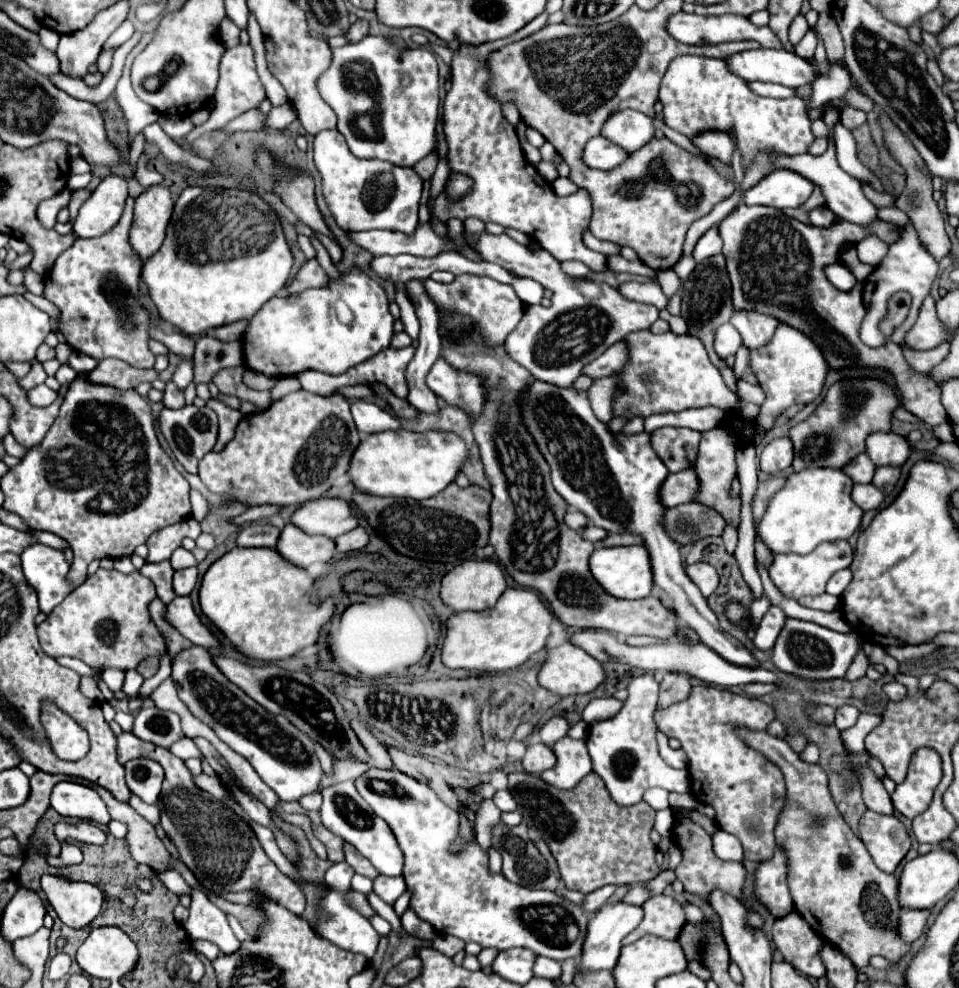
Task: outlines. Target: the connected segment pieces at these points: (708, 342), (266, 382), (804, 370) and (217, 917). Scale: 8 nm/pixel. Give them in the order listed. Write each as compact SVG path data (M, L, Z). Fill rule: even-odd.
M719 254L719 256L713 256L709 260L703 260L701 264L695 266L695 270L691 272L693 276L685 282L685 290L683 290L683 302L681 302L681 316L689 322L689 334L697 336L707 352L709 352L709 358L711 362L719 368L725 384L737 392L737 378L733 374L731 368L725 366L723 360L717 358L717 354L713 352L713 338L715 338L715 330L721 326L721 324L727 324L731 314L733 314L733 304L731 304L731 282L729 282L729 276L727 276L727 270L725 270L725 256Z
M245 370L243 382L245 382L249 388L253 388L253 390L271 390L273 384L275 384L275 378L269 378L269 376L263 376L263 374Z
M779 324L773 340L751 352L749 358L749 368L753 370L755 378L759 380L759 386L765 390L767 398L761 404L761 412L757 416L757 424L763 426L765 430L773 428L775 418L789 406L793 404L809 404L813 402L823 388L825 376L829 372L827 362L821 354L821 350L817 348L817 344L807 338L803 332L789 328L787 324Z
M193 890L191 900L193 902L189 908L189 920L183 924L189 938L205 938L217 944L223 954L237 952L241 942L235 938L225 914L201 890Z

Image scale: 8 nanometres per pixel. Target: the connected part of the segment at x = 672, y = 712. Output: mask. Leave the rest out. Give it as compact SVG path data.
M695 686L687 700L655 712L655 722L667 738L677 738L689 758L691 794L713 806L721 830L737 836L747 860L763 862L773 856L773 828L784 807L785 781L781 770L747 748L733 732L733 726L765 730L773 720L773 708L749 696L737 696L715 686Z

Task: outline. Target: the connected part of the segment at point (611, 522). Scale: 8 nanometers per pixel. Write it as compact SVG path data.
M533 380L523 392L521 416L539 444L541 454L551 466L555 490L567 500L567 504L581 510L595 526L605 528L607 532L641 534L651 556L655 586L667 596L667 600L671 600L671 608L677 612L683 626L695 630L703 644L713 648L725 660L739 666L757 666L751 652L739 640L719 628L717 616L709 608L707 600L685 574L679 544L675 544L665 532L665 508L659 502L659 486L669 472L653 452L649 434L641 432L635 436L615 436L595 418L587 392L557 388L541 380Z

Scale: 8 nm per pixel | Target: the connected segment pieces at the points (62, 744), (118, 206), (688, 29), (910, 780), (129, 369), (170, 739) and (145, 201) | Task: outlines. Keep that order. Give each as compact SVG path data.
M51 700L43 704L41 724L45 728L53 754L59 760L73 762L88 753L90 740L87 732L77 722L73 722L71 716L61 712Z
M107 176L81 206L73 230L79 238L95 238L109 232L121 218L127 200L127 182L121 176Z
M679 12L673 14L667 22L667 30L669 34L683 42L683 44L693 44L693 46L701 46L701 44L721 44L721 42L731 42L731 40L757 40L761 42L763 48L781 48L779 38L773 34L773 30L769 26L755 26L751 24L749 18L745 16L733 16L733 14L725 14L725 16L697 16L697 14L687 14L687 12Z
M919 748L911 758L905 782L897 784L891 796L895 810L907 818L915 818L925 812L942 776L942 761L937 752L931 748Z
M117 358L101 360L87 374L87 380L91 384L105 384L105 386L113 386L117 390L129 390L141 382L153 382L155 378L161 378L161 376L153 368L151 370L139 370L139 368L133 368L133 366L117 360Z
M141 708L133 722L133 734L145 742L169 748L173 742L183 738L181 722L175 712L163 712L159 708Z
M151 186L135 200L129 242L143 260L151 258L161 248L171 214L173 198L171 192L163 186Z

